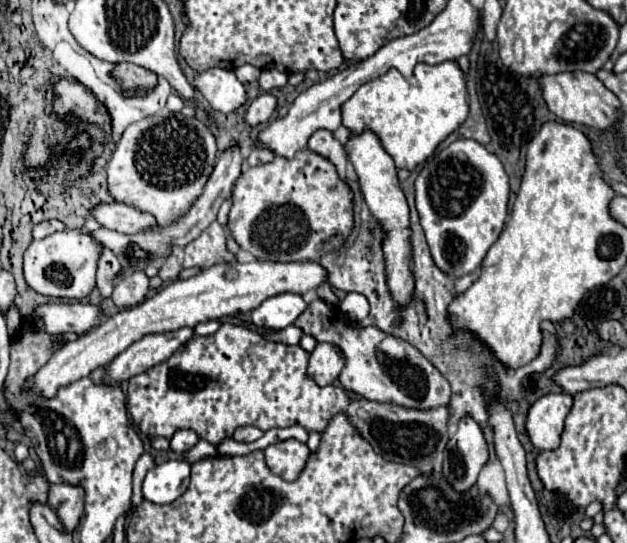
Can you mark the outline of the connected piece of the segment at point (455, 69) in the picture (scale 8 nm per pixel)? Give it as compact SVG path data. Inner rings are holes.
M442 62L436 66L416 64L412 78L404 78L398 70L388 70L380 78L362 84L348 102L342 104L342 124L352 132L372 130L384 150L394 158L396 168L414 170L436 146L452 134L468 116L466 74L458 62Z

